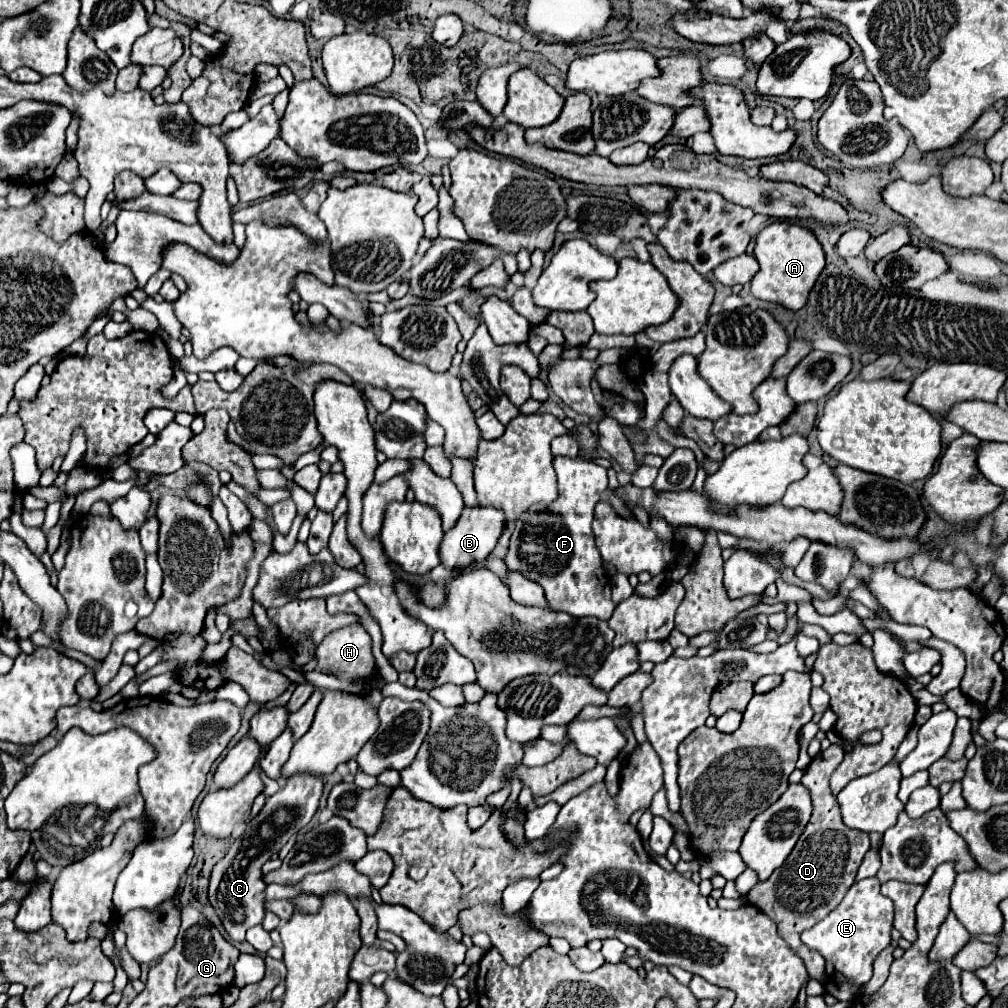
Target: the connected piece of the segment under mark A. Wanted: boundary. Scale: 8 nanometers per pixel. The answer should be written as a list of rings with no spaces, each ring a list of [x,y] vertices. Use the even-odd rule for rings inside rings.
[[[786,221],[770,223],[756,237],[754,257],[760,263],[760,271],[752,279],[752,295],[762,301],[778,303],[786,309],[798,311],[806,305],[820,271],[824,269],[824,251],[818,239],[804,227]]]

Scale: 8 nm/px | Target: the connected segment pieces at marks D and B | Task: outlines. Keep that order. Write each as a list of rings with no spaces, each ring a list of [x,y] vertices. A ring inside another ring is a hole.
[[[830,745],[826,751],[820,751],[812,759],[802,775],[802,785],[810,791],[812,797],[812,817],[784,865],[778,867],[768,881],[758,883],[748,893],[748,901],[778,925],[778,931],[786,939],[790,949],[802,957],[808,975],[818,981],[824,981],[824,959],[820,953],[812,951],[800,941],[800,933],[810,929],[812,925],[822,921],[832,909],[836,909],[846,891],[852,887],[858,867],[866,851],[870,849],[868,835],[844,827],[840,807],[828,787],[828,779],[842,759],[844,751],[838,745]]]
[[[466,507],[464,515],[460,517],[460,523],[448,535],[444,535],[440,545],[440,559],[442,565],[448,569],[462,569],[468,565],[480,565],[496,547],[502,531],[506,527],[506,515],[500,509],[494,507]]]

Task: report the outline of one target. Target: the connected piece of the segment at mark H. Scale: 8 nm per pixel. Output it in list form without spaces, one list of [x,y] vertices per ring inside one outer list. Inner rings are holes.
[[[360,623],[332,631],[316,647],[318,667],[332,669],[340,679],[370,681],[376,669],[372,655],[372,639]]]

